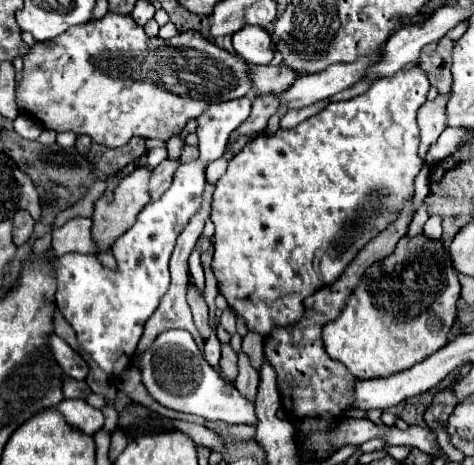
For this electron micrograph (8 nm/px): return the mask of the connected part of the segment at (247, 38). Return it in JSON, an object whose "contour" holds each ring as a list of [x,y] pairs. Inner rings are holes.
{"contour":[[[245,25],[233,35],[235,51],[251,65],[269,65],[273,59],[273,43],[267,29],[259,25]]]}

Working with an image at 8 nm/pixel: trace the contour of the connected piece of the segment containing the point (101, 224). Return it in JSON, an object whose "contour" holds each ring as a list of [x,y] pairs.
{"contour":[[[137,167],[129,177],[125,177],[125,179],[117,185],[113,201],[107,201],[105,197],[101,197],[101,199],[95,203],[95,213],[93,213],[93,217],[91,217],[91,219],[93,219],[91,235],[93,235],[93,243],[97,245],[97,251],[99,251],[99,253],[111,251],[113,243],[117,241],[117,237],[121,237],[127,229],[133,227],[135,217],[137,217],[139,211],[149,203],[149,193],[147,193],[149,175],[151,175],[151,171],[149,171],[147,167]]]}

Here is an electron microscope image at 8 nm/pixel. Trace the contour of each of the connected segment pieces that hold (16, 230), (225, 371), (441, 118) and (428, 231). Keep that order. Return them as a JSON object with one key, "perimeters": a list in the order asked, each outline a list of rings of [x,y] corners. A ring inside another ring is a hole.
{"perimeters":[[[[17,211],[15,217],[13,217],[13,243],[19,247],[23,245],[31,233],[33,233],[33,217],[27,213],[27,211]]],[[[229,343],[223,345],[221,353],[223,353],[223,355],[221,355],[221,363],[219,363],[221,375],[223,375],[225,379],[229,379],[229,381],[235,381],[235,377],[237,377],[237,355],[235,355],[235,351],[231,349]]],[[[437,95],[433,101],[427,101],[417,115],[417,123],[421,129],[421,145],[419,145],[419,155],[425,159],[425,151],[439,139],[439,135],[447,129],[447,117],[445,117],[445,107],[447,107],[449,95]]],[[[429,217],[423,227],[423,235],[427,239],[439,239],[441,237],[441,221],[437,217]]]]}

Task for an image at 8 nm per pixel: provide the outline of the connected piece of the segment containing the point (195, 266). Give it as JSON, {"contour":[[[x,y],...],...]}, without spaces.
{"contour":[[[195,247],[191,257],[189,257],[189,271],[191,271],[191,277],[193,277],[193,283],[199,291],[203,291],[203,283],[205,283],[205,277],[203,277],[203,267],[201,267],[201,251]]]}

